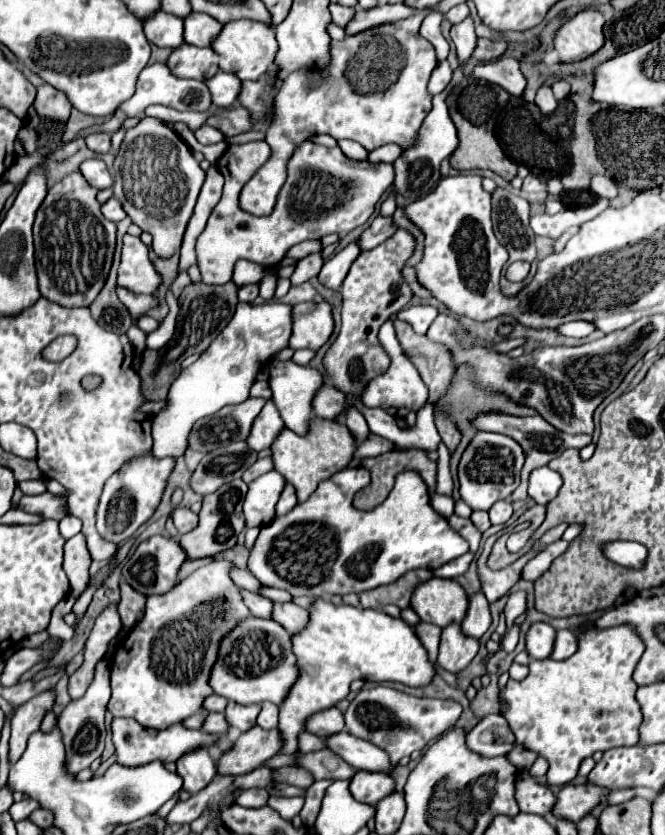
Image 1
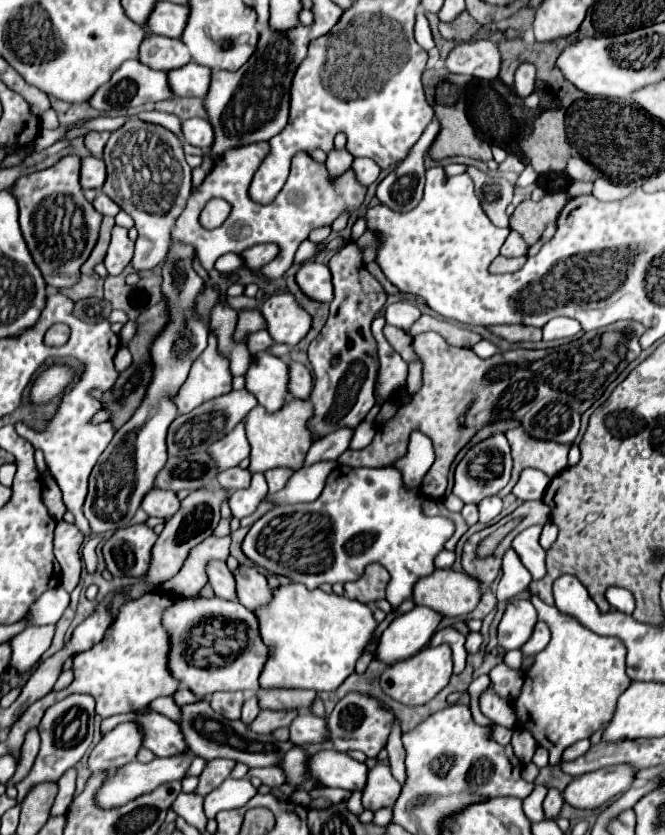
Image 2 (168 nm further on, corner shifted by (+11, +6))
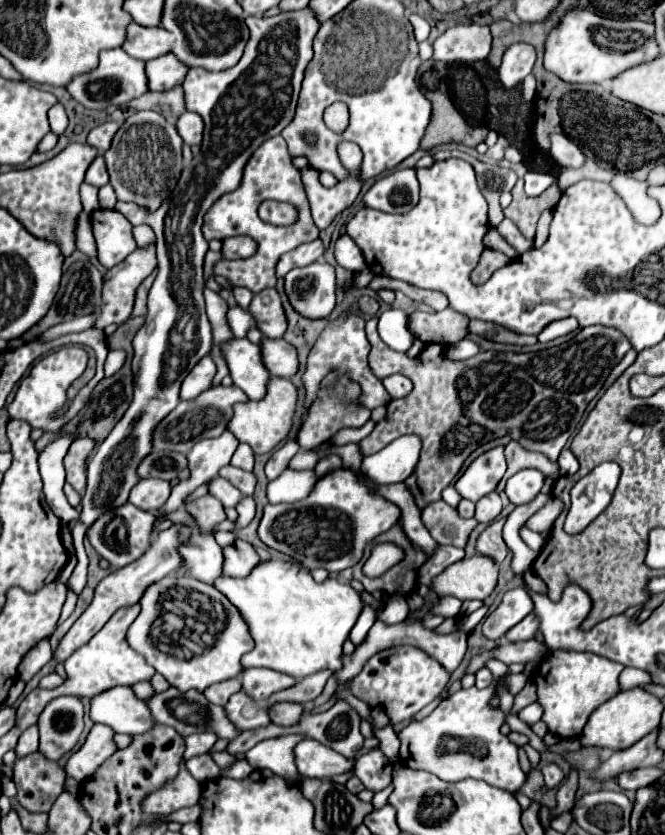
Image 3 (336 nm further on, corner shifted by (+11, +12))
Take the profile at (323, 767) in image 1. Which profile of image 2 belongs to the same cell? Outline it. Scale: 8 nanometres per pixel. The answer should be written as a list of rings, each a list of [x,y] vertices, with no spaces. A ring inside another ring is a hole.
[[[200,700],[196,704],[182,706],[180,728],[184,730],[184,736],[188,738],[188,746],[192,748],[192,752],[196,756],[200,756],[204,760],[232,758],[236,762],[244,762],[250,768],[254,768],[254,766],[280,766],[284,754],[296,746],[290,740],[280,742],[270,734],[264,734],[264,738],[260,738],[260,734],[248,734],[246,724],[242,724],[240,720],[232,722],[232,720],[224,718],[222,714],[216,714],[210,708],[208,700]]]

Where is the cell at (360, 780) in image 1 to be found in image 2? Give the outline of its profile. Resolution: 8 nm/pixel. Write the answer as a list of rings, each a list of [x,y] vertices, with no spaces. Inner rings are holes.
[[[322,750],[310,758],[310,774],[330,788],[364,790],[368,766],[338,750]]]

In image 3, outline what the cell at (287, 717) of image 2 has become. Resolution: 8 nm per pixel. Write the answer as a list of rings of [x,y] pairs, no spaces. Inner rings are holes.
[[[322,670],[322,672],[316,672],[312,676],[306,676],[306,678],[298,680],[294,686],[272,694],[268,698],[268,702],[266,702],[266,706],[272,706],[274,702],[280,702],[280,700],[284,700],[284,702],[298,702],[298,704],[310,702],[316,696],[320,696],[320,692],[322,692],[322,688],[324,688],[324,684],[326,684],[326,680],[330,676],[332,674],[328,670]]]

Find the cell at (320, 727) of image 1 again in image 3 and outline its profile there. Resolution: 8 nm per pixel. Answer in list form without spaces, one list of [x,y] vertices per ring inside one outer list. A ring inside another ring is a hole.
[[[244,668],[240,680],[242,680],[242,690],[254,700],[268,700],[274,692],[284,690],[296,682],[292,676],[268,668]]]

